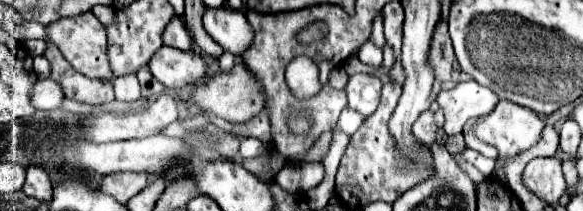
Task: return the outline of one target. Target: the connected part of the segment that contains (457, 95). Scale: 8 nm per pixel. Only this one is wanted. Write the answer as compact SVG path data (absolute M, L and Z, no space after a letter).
M471 79L455 85L451 91L441 91L437 101L445 111L445 133L459 135L469 119L479 119L493 111L497 95Z

